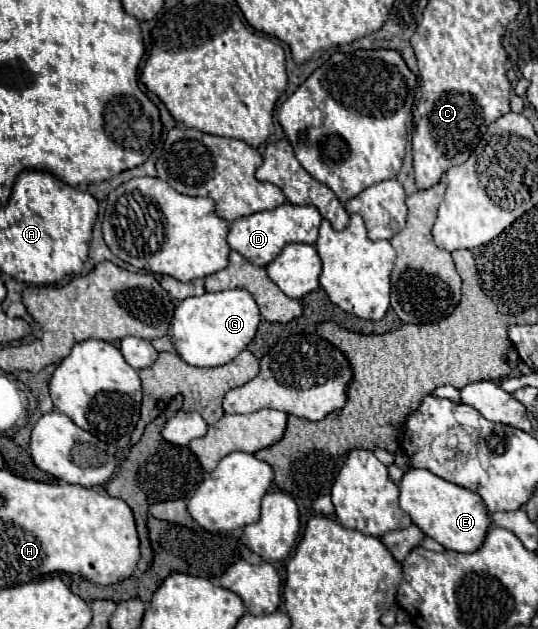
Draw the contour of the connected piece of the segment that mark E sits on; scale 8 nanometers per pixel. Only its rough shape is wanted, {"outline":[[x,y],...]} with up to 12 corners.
{"outline":[[405,471],[401,509],[445,549],[473,553],[491,517],[477,493]]}

